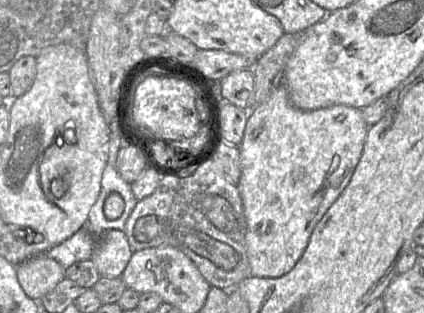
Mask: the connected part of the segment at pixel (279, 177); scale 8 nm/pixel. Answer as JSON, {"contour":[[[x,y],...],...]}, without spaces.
{"contour":[[[284,83],[270,97],[249,110],[239,145],[241,176],[237,184],[247,223],[245,235],[250,275],[277,278],[288,273],[307,247],[311,233],[348,185],[360,160],[369,126],[362,111],[346,105],[301,110],[290,101]]]}

